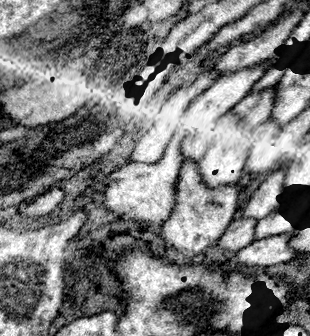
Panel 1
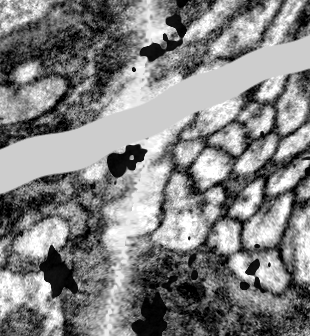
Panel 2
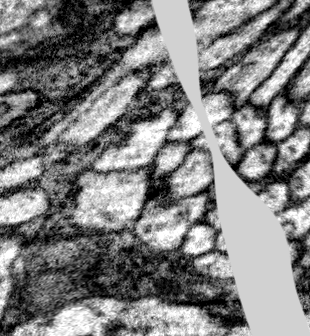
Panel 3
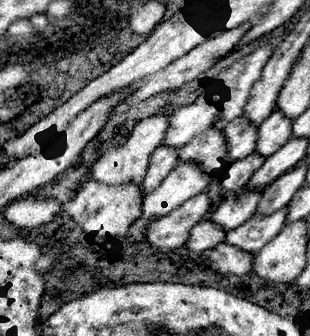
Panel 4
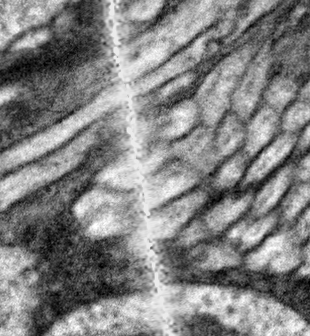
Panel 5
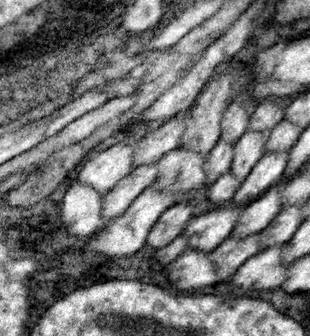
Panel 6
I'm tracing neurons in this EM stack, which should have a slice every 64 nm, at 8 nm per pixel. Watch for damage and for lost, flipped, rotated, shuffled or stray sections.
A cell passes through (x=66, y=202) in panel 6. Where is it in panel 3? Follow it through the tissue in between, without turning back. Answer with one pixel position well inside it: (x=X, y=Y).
(x=110, y=201)

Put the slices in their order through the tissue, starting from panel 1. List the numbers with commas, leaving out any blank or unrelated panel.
1, 2, 3, 4, 5, 6

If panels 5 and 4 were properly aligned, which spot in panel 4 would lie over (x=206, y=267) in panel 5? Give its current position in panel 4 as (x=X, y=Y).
(x=211, y=271)

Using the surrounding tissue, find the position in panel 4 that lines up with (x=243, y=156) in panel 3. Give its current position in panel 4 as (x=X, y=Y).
(x=238, y=158)

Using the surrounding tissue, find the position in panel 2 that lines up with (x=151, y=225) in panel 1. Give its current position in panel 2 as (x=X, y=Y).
(x=147, y=233)

